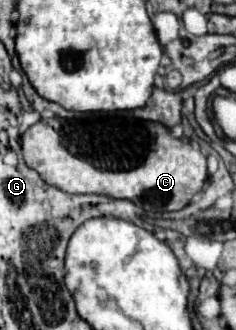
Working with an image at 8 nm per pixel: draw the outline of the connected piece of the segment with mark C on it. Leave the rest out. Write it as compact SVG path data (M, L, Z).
M92 112L72 120L50 118L30 126L20 138L20 154L42 180L68 194L106 194L110 198L126 198L150 212L182 210L206 182L206 158L186 140L174 138L170 130L158 122L126 118L122 112Z

